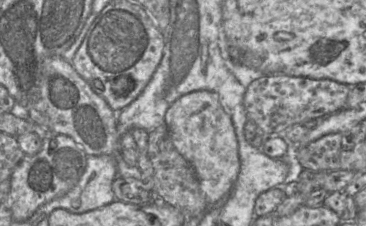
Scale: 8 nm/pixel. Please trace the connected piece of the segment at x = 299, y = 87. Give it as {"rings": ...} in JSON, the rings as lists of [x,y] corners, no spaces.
{"rings":[[[264,75],[246,87],[243,104],[248,120],[254,121],[264,134],[284,136],[284,132],[293,125],[345,108],[350,87],[331,79]]]}

